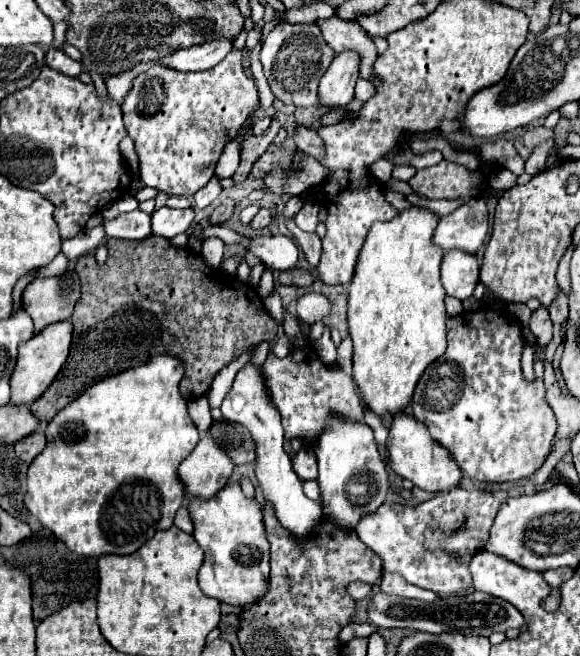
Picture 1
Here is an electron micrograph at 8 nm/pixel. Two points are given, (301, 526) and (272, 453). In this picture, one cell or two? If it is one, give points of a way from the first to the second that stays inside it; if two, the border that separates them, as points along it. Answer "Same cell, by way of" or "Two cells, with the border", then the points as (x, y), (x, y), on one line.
Same cell, by way of (291, 513)

